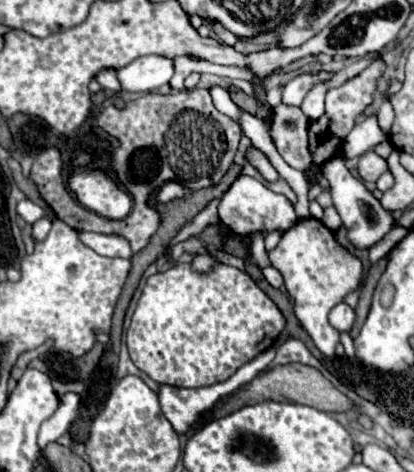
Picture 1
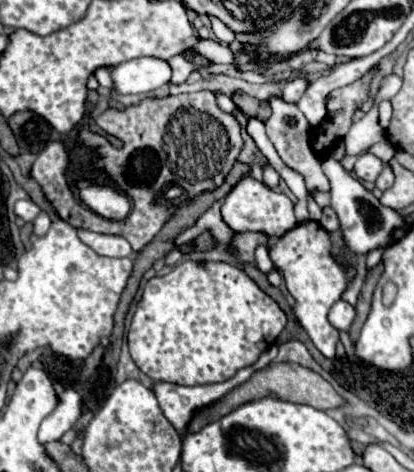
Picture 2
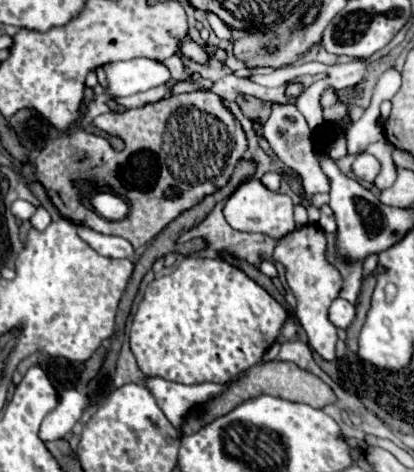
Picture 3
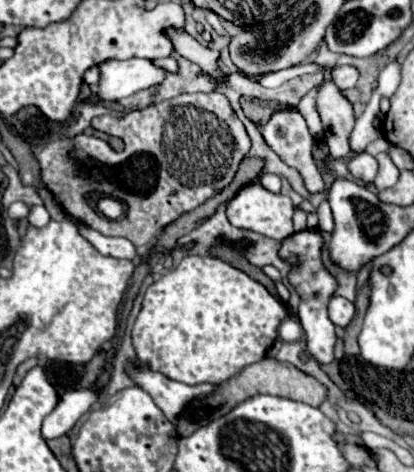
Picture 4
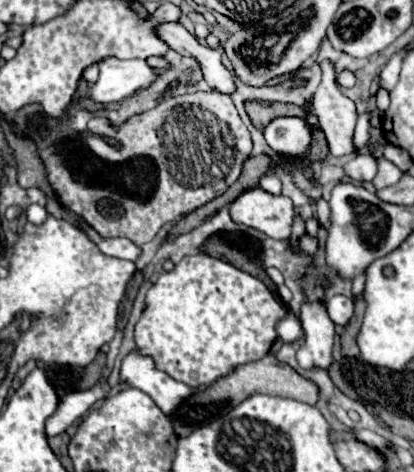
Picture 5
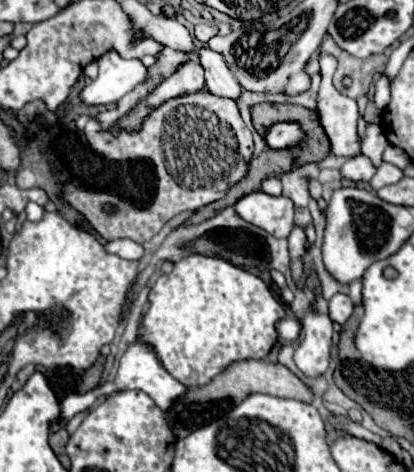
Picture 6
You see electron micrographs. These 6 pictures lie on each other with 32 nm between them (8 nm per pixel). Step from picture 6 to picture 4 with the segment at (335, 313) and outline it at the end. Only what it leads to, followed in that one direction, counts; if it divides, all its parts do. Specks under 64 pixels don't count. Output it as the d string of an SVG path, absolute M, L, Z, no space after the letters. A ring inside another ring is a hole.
M334 296L334 298L330 300L328 314L330 314L330 320L332 320L332 324L346 328L346 326L350 324L350 320L354 318L354 304L352 304L352 302L348 302L346 298Z

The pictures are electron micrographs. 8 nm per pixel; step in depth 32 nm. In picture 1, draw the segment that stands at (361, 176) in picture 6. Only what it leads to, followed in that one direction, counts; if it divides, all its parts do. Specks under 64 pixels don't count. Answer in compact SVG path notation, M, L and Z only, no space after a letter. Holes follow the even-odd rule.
M366 152L364 156L360 156L358 162L358 172L362 176L362 180L368 182L376 182L380 178L380 174L384 174L388 170L388 164L382 156L378 156L376 152Z

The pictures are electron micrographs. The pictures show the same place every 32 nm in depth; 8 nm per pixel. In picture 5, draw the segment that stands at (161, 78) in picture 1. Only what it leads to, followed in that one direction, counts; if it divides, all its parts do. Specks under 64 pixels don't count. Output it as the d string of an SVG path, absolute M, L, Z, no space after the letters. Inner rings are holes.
M108 58L100 64L100 78L90 86L90 98L100 104L120 102L136 90L150 86L158 74L146 60L116 60Z

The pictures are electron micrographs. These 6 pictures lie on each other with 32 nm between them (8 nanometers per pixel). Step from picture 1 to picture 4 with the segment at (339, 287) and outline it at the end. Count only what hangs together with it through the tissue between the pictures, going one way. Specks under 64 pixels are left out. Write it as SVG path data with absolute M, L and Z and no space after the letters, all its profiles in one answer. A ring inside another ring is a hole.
M306 228L284 238L280 244L278 256L290 264L288 280L294 286L296 294L300 296L298 320L306 332L306 350L314 360L328 364L334 360L334 344L336 344L334 324L328 318L328 304L330 304L330 298L336 294L338 280L322 262L322 246L324 246L324 240L320 232Z

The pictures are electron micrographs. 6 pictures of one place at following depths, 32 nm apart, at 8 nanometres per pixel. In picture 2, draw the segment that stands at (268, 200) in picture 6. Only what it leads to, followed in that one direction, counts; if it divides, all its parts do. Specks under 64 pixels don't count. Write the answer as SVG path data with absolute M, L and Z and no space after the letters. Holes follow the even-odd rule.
M250 176L240 178L238 184L226 194L220 212L222 212L222 220L234 232L262 232L268 236L282 236L296 226L294 204L290 202L290 198L270 190L266 184L262 184Z

